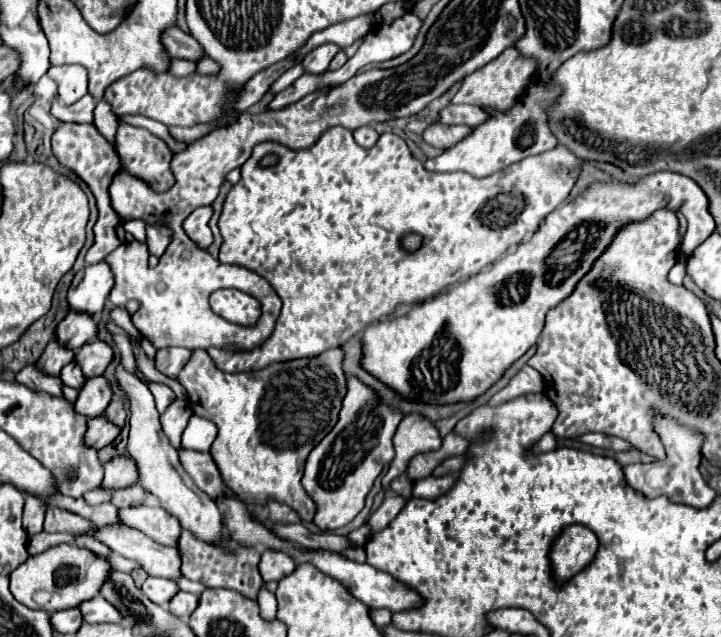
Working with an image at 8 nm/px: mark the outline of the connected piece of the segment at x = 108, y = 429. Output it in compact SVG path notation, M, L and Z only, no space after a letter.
M96 416L96 418L90 418L88 420L88 428L86 428L86 434L84 434L84 444L94 448L94 450L100 450L104 446L108 446L110 442L114 442L114 438L120 434L120 430L110 424L104 416Z

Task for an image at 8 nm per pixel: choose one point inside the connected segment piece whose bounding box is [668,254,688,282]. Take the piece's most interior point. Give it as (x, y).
(678, 272)

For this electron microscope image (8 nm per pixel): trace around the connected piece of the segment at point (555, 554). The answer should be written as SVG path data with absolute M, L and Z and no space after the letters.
M566 526L550 548L552 580L556 584L566 584L568 578L578 574L586 564L592 562L598 550L596 534L586 526Z

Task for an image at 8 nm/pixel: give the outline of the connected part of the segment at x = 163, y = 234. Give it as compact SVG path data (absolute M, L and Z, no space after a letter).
M146 224L146 246L150 254L162 256L166 246L170 244L172 238L172 230L166 224Z

